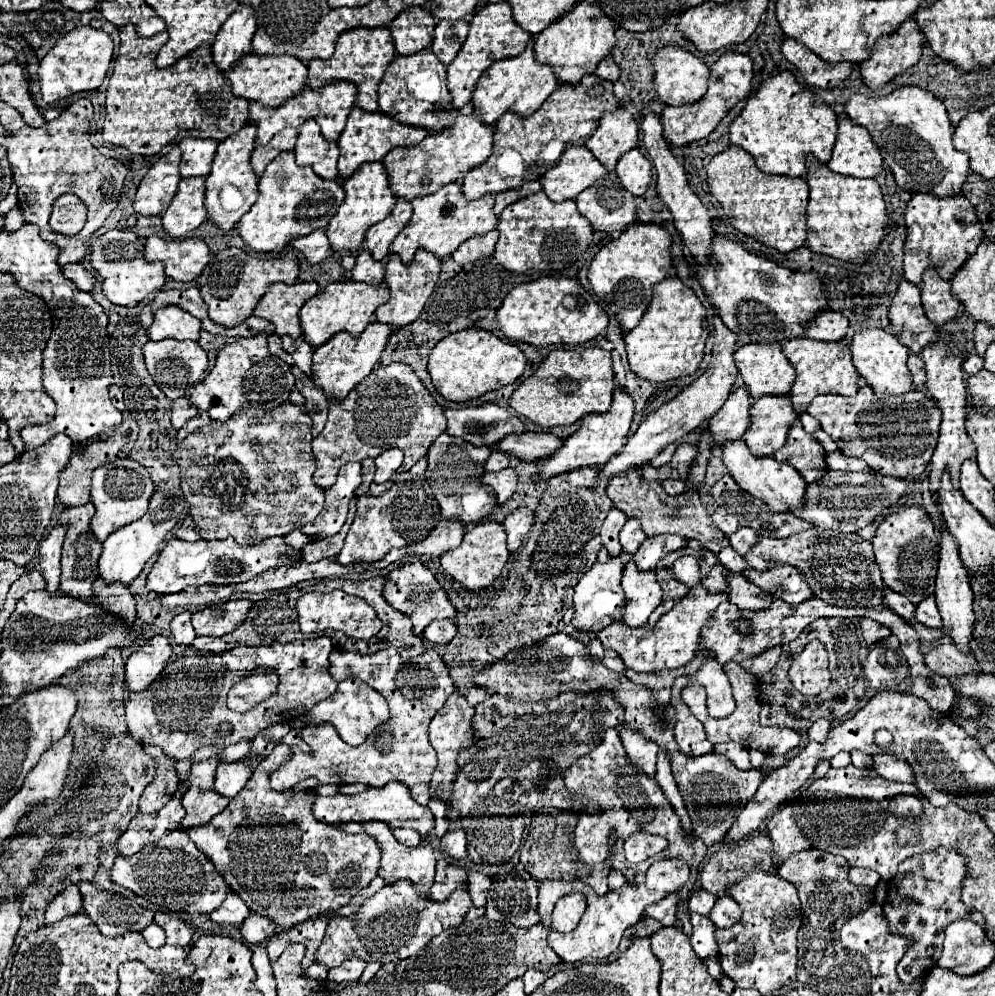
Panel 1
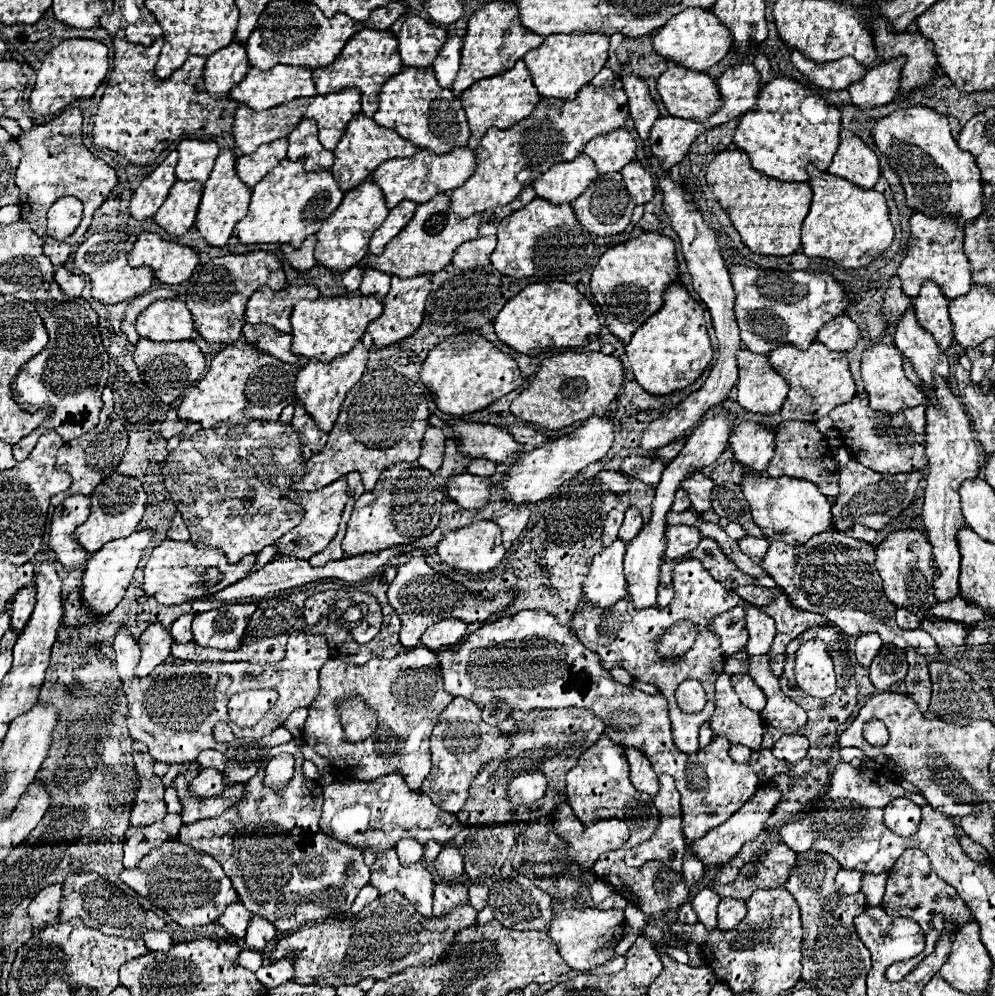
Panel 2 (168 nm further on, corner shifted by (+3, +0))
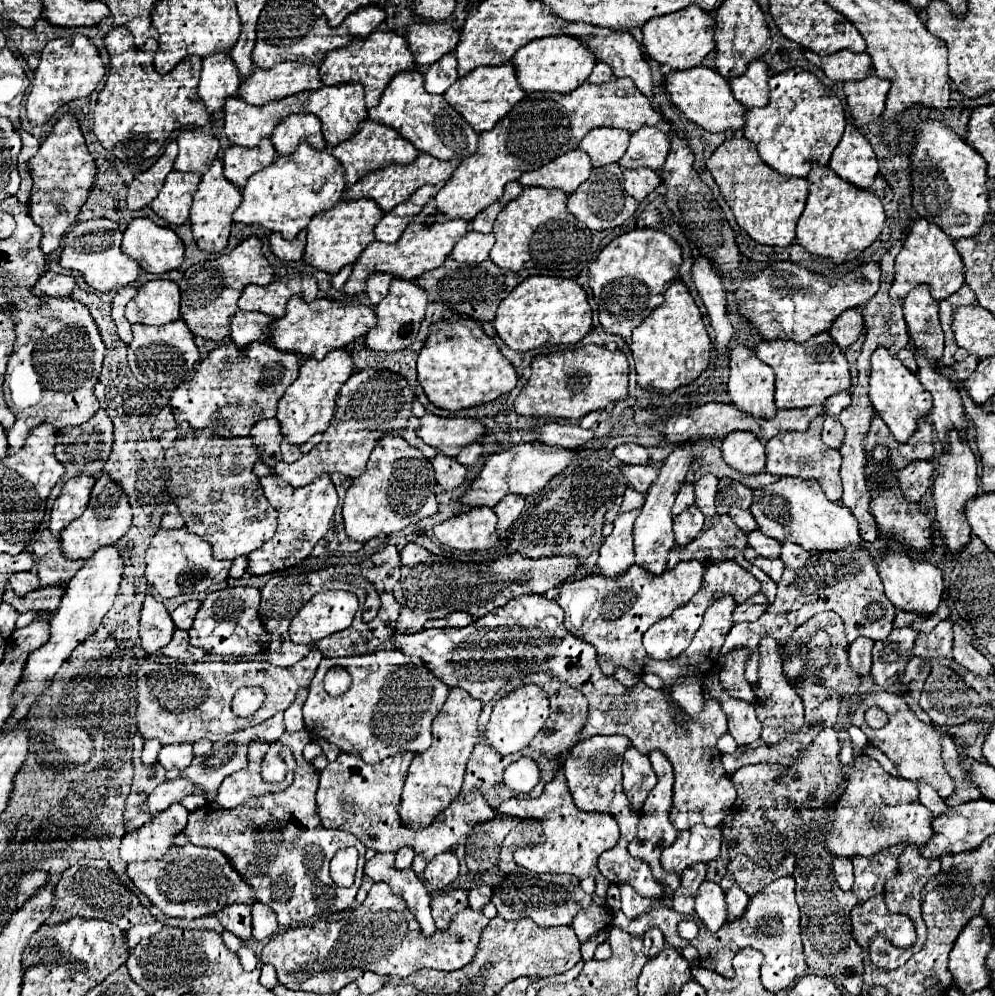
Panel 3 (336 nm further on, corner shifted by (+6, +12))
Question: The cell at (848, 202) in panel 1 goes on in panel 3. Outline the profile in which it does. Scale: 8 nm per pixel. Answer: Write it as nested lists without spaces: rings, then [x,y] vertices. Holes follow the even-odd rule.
[[[812,165],[812,171],[806,179],[810,185],[810,195],[806,201],[806,209],[798,219],[798,243],[814,255],[830,257],[834,263],[844,263],[858,257],[882,233],[886,221],[882,201],[872,191],[850,185],[828,165]]]

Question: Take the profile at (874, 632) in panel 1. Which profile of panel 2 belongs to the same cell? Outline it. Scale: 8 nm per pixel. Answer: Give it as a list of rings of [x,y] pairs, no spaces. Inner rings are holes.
[[[863,635],[863,637],[859,637],[857,643],[855,643],[855,657],[857,657],[859,665],[869,667],[873,657],[881,649],[881,645],[883,645],[883,641],[877,635]]]

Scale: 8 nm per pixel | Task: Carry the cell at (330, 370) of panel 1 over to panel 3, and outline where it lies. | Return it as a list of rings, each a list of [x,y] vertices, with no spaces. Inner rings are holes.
[[[348,349],[332,351],[322,361],[306,359],[300,365],[298,377],[282,395],[276,413],[282,425],[282,435],[288,439],[288,443],[306,443],[314,433],[322,433],[328,429],[336,409],[338,391],[350,379],[350,375],[352,375],[352,355],[348,355]]]

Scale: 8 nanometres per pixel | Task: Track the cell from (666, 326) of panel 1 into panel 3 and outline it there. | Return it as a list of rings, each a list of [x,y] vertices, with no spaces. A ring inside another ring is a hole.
[[[680,279],[670,283],[664,303],[632,331],[630,351],[634,357],[638,385],[660,393],[672,393],[680,385],[688,385],[708,367],[710,337],[688,287]]]

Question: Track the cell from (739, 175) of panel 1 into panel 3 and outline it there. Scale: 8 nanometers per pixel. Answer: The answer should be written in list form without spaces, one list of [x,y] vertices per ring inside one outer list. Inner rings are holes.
[[[744,137],[726,139],[706,161],[720,193],[734,211],[736,223],[762,245],[788,247],[794,241],[796,221],[804,211],[808,197],[808,183],[802,177],[784,177],[772,171],[758,155],[756,145]]]

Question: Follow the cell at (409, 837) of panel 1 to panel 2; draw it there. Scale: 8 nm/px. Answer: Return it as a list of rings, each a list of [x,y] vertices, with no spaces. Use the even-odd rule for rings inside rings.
[[[401,839],[397,843],[395,851],[397,851],[397,855],[399,855],[399,859],[401,859],[401,863],[405,867],[409,867],[409,865],[413,865],[413,863],[423,859],[423,847],[419,843],[415,843],[413,839]]]

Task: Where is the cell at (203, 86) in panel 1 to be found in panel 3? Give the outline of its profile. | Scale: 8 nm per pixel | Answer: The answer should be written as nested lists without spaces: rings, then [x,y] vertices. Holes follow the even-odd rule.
[[[114,27],[104,37],[104,47],[110,55],[110,67],[94,107],[92,131],[102,147],[114,157],[128,165],[138,165],[144,159],[158,157],[172,131],[186,125],[202,127],[212,121],[212,113],[204,109],[204,103],[196,93],[202,67],[200,57],[188,57],[170,73],[160,75],[152,63],[155,50],[138,49],[126,27]]]

